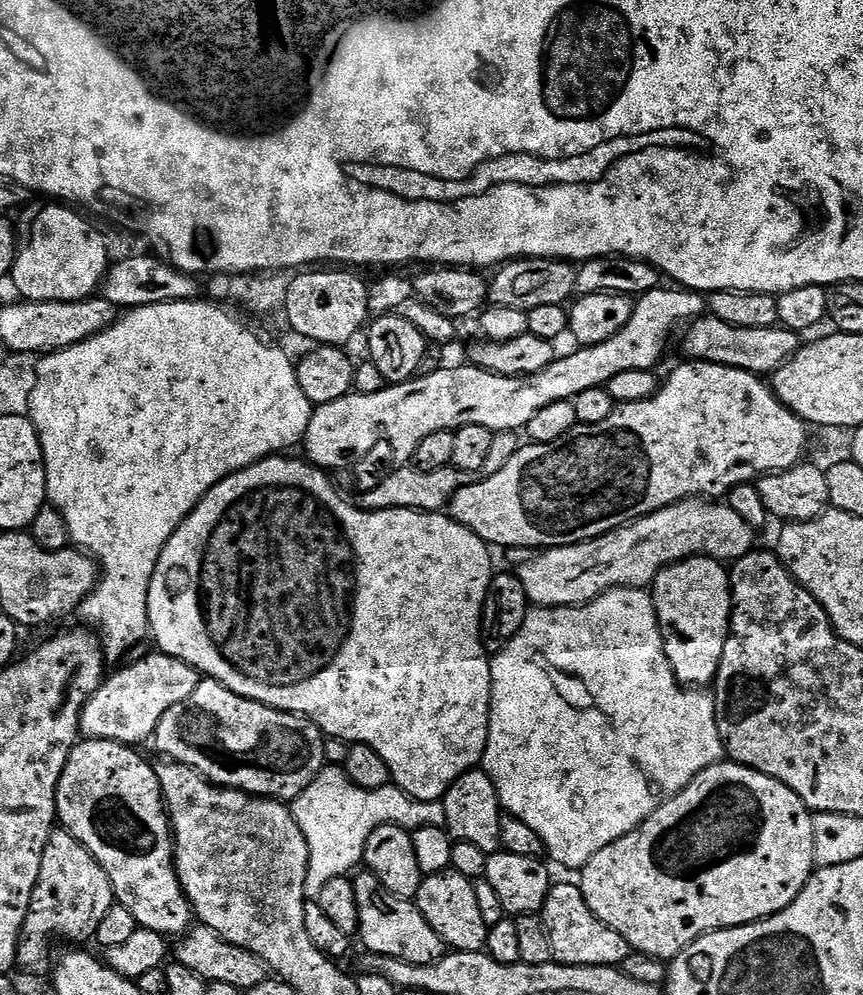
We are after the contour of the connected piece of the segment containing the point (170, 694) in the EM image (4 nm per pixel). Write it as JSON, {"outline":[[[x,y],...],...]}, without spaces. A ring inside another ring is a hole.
{"outline":[[[159,650],[153,656],[144,656],[133,664],[125,663],[116,673],[109,675],[98,691],[88,700],[84,713],[80,716],[80,731],[89,740],[109,740],[129,746],[140,746],[143,740],[151,741],[156,735],[158,722],[162,722],[162,714],[179,704],[184,705],[194,694],[202,679],[195,668],[191,668],[185,660],[168,656]]]}

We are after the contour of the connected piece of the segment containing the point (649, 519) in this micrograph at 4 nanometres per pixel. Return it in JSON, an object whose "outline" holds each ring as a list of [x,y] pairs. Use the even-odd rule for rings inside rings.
{"outline":[[[704,498],[680,500],[593,540],[541,551],[534,560],[519,569],[518,575],[522,586],[526,586],[526,594],[533,605],[541,608],[575,608],[597,600],[611,588],[647,589],[662,569],[680,560],[689,560],[692,556],[711,556],[713,560],[721,562],[740,560],[747,552],[753,551],[752,536],[754,530],[746,526],[746,522],[742,522],[742,518],[738,518],[738,514],[734,514],[727,503],[709,502]]]}

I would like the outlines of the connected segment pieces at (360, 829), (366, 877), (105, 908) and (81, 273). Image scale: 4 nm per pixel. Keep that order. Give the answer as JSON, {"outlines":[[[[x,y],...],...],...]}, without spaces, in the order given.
{"outlines":[[[[325,766],[291,801],[292,817],[298,822],[298,830],[306,834],[306,846],[310,850],[310,862],[306,874],[305,897],[318,898],[322,886],[339,876],[348,876],[351,868],[361,867],[366,842],[378,826],[393,824],[399,828],[415,830],[434,826],[444,828],[446,810],[438,800],[414,800],[401,788],[389,786],[382,790],[362,790],[350,782],[343,767]]],[[[364,870],[360,874],[354,880],[360,919],[358,940],[369,948],[367,951],[374,956],[398,958],[407,964],[434,964],[443,959],[446,955],[445,942],[438,934],[434,934],[430,922],[422,918],[415,903],[391,896],[386,886],[382,886],[382,882],[378,882],[371,872]]],[[[53,831],[42,854],[42,870],[38,870],[38,882],[34,886],[30,910],[20,935],[20,945],[16,951],[17,965],[36,976],[47,977],[52,943],[55,940],[69,940],[72,946],[87,945],[84,943],[95,937],[102,918],[110,914],[113,903],[110,878],[90,850],[86,850],[86,846],[79,844],[69,832]]],[[[68,206],[52,207],[56,208],[44,208],[37,214],[32,224],[32,233],[28,236],[28,245],[22,248],[22,253],[28,259],[28,292],[23,299],[34,302],[74,302],[95,297],[110,267],[108,244],[90,221],[83,220],[76,213],[79,211]]]]}

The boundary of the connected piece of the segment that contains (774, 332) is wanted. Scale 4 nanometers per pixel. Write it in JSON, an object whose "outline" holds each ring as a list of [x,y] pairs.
{"outline":[[[705,314],[687,325],[684,352],[689,361],[721,364],[727,368],[746,370],[761,378],[778,371],[802,347],[802,336],[789,328],[777,326],[766,330],[749,330],[747,326],[730,326],[714,315]]]}

